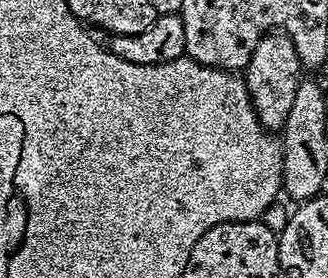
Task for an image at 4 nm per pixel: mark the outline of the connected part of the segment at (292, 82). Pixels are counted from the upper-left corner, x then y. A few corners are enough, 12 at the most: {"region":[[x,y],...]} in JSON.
{"region":[[259,40],[245,80],[264,130],[282,130],[301,80],[295,44]]}

